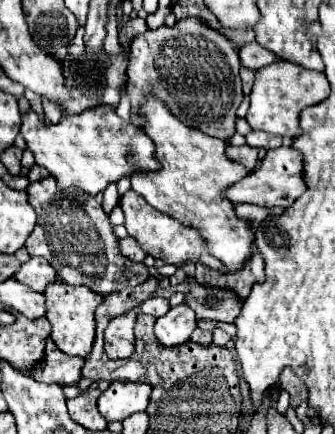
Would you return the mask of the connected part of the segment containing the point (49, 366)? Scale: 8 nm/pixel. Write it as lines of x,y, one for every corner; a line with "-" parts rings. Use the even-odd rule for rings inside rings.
47,338
43,360
37,362
35,368
29,370
27,374
31,374
35,380
55,382
59,386
77,384
81,378
81,366
83,366
83,358
63,354
55,346
55,342
51,342
51,338

